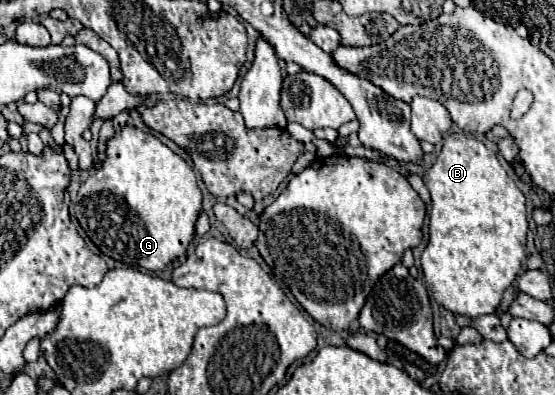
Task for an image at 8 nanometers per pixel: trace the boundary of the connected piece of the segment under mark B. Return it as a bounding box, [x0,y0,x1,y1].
[422,133,526,317]

